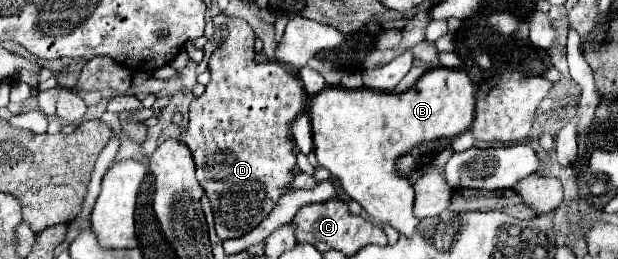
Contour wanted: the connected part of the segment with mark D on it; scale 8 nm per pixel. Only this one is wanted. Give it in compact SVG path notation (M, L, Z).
M227 19L227 37L219 43L219 47L213 51L211 59L209 59L209 71L211 71L211 81L207 83L205 87L205 93L201 97L195 97L191 101L191 107L189 107L189 123L187 127L183 129L179 141L183 145L189 147L191 155L193 155L193 161L195 161L195 167L197 167L197 181L201 183L205 195L209 197L209 203L211 203L211 209L213 209L213 215L215 215L215 229L217 229L217 235L221 239L233 239L233 237L241 237L245 233L249 233L261 219L265 219L265 215L273 209L273 205L279 201L281 195L287 193L291 181L293 181L293 169L295 169L295 153L293 153L293 143L291 143L291 135L289 135L289 123L303 111L303 89L302 81L292 72L290 72L281 63L255 63L253 59L253 43L255 43L255 35L253 35L253 29L247 25L247 21L243 19Z

